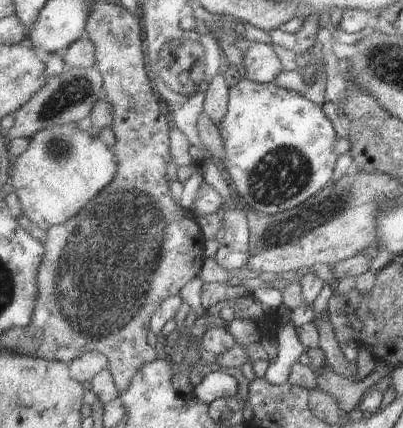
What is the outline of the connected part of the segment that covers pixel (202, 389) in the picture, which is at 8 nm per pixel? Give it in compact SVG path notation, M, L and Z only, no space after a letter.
M210 372L195 386L192 397L201 403L211 404L214 400L234 398L238 395L238 383L226 372Z

